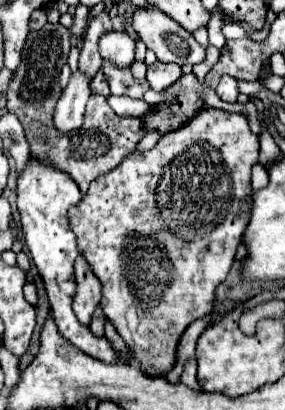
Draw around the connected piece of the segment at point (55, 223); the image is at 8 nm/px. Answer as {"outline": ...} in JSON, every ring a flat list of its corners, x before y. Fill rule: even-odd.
{"outline":[[28,160,26,170,18,178,18,210,20,210,22,232,26,238,26,246,32,254,32,260,38,268,38,274,44,280,46,294,48,294,50,308,52,308,52,318,56,320,60,336,64,340,72,342,72,346,80,348,84,354,88,354,96,360,104,360,106,364,116,364,116,362,120,362,120,354,114,350,112,342,106,336,102,336,102,338,94,336,88,326,78,322,78,318,72,310,72,298,76,292,74,260,78,256,78,248,76,248,76,236,70,230,68,210,70,210,70,206,80,204,80,198,82,198,82,194,76,186,76,182,68,174,64,174,48,164,36,162,36,160,34,162]]}

